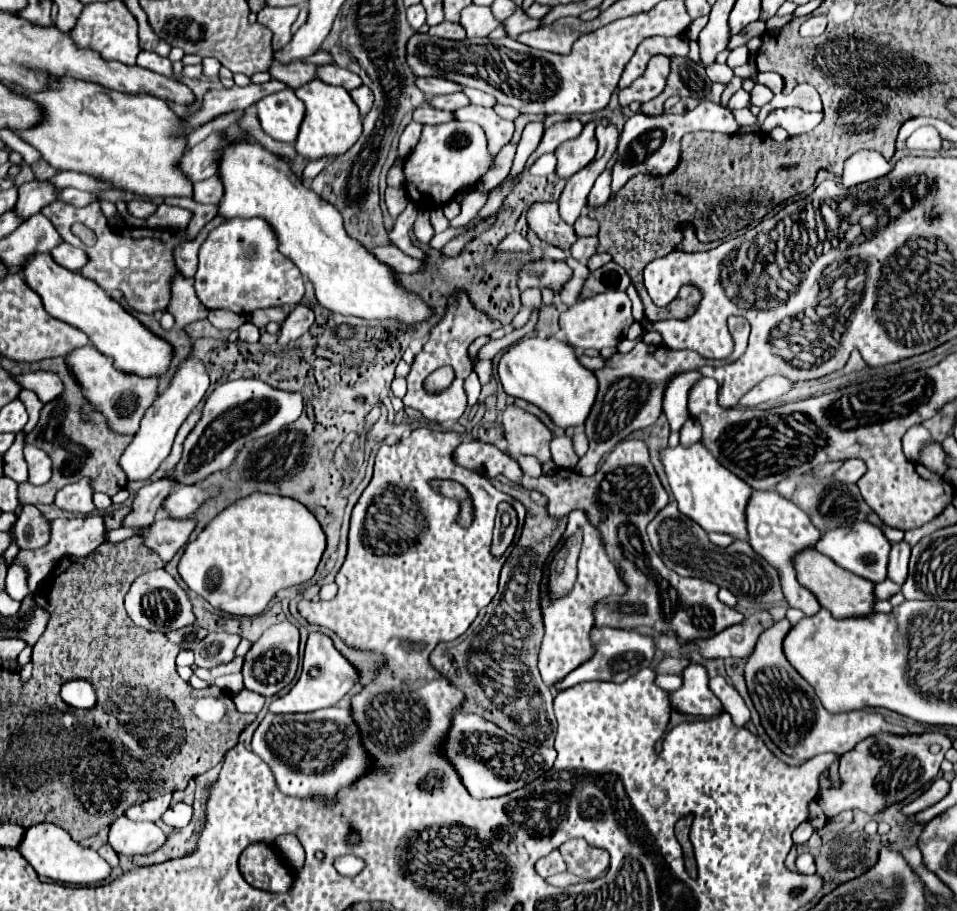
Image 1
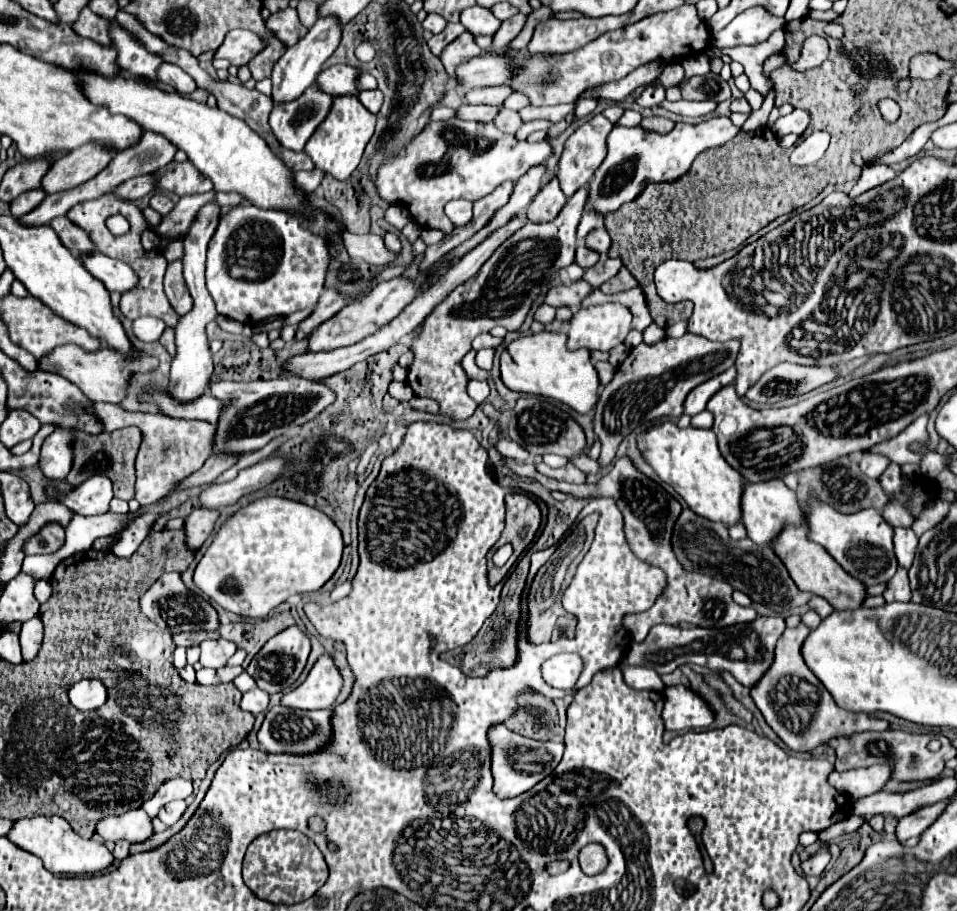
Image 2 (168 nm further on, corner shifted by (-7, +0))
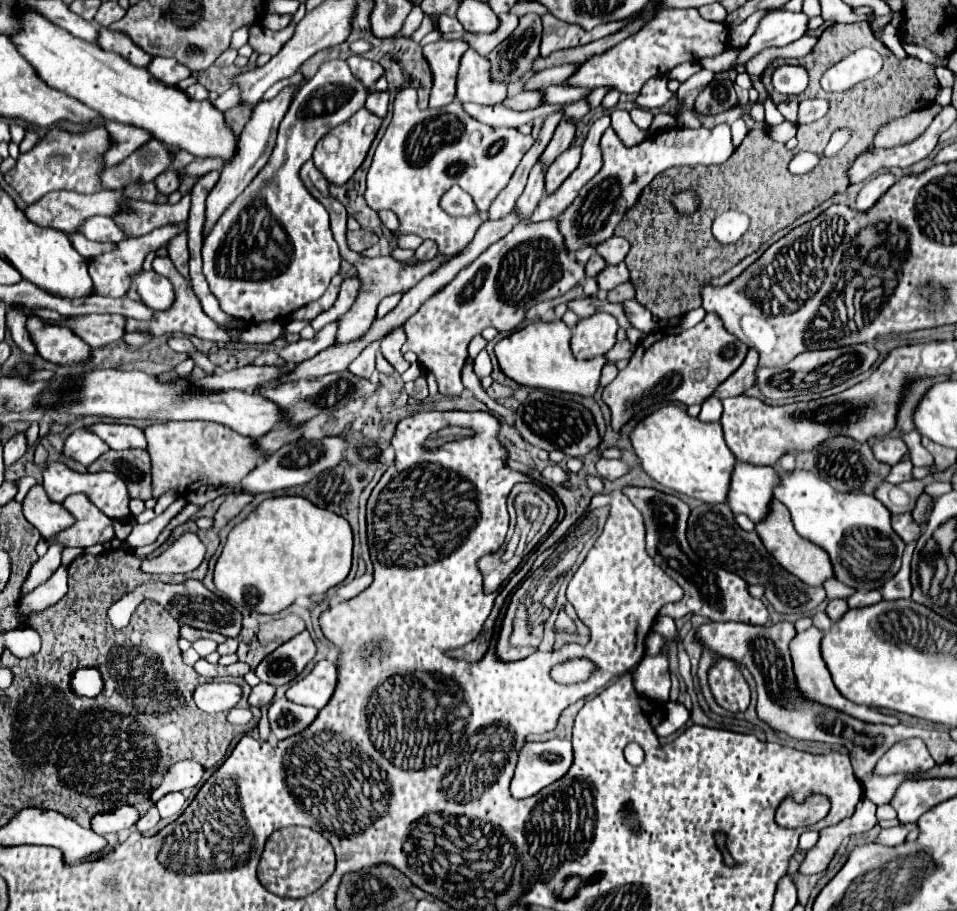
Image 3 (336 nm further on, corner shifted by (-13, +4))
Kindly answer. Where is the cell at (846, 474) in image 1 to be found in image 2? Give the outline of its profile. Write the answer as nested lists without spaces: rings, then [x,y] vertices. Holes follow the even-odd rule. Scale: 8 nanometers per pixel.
[[[865,452],[859,466],[861,466],[861,472],[865,476],[879,478],[883,474],[883,470],[887,468],[887,464],[889,464],[889,458],[885,458],[881,454],[869,454],[869,452]]]

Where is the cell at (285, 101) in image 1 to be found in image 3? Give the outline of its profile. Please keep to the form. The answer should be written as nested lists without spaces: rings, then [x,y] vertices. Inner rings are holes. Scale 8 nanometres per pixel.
[[[331,60],[319,66],[317,74],[301,88],[297,98],[291,102],[285,118],[281,120],[277,144],[269,162],[245,188],[245,192],[239,194],[235,202],[221,214],[221,218],[203,238],[203,274],[225,314],[239,318],[247,324],[279,320],[321,298],[331,278],[339,272],[341,254],[329,228],[329,214],[325,206],[309,196],[309,190],[299,178],[299,170],[311,158],[315,144],[331,128],[347,122],[357,110],[361,110],[371,92],[373,88],[365,86],[351,74],[345,60]]]

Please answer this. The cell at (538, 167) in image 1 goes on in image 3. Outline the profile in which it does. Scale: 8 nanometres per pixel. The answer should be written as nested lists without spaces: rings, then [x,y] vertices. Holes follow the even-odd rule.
[[[405,88],[395,96],[391,124],[375,150],[373,164],[367,174],[365,200],[373,210],[391,210],[397,214],[399,228],[393,232],[393,236],[417,234],[423,240],[433,240],[439,248],[439,254],[453,256],[453,254],[461,252],[473,240],[477,228],[481,226],[479,212],[489,210],[491,200],[495,200],[499,190],[505,188],[505,184],[509,182],[517,164],[521,162],[523,154],[531,146],[533,146],[533,136],[523,136],[521,132],[517,132],[513,128],[491,128],[487,124],[481,124],[463,110],[459,100],[455,100],[443,108],[437,108],[437,110],[431,110],[431,108],[419,110],[419,106],[415,102],[415,90]],[[455,184],[459,184],[465,192],[471,194],[475,208],[477,208],[475,214],[453,218],[443,212],[443,208],[439,206],[439,200]]]

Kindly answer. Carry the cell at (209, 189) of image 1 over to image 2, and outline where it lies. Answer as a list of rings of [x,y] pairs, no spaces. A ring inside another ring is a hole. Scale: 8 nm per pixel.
[[[215,190],[205,192],[205,194],[191,194],[191,196],[183,196],[179,200],[179,204],[173,208],[173,212],[169,216],[163,218],[163,222],[157,228],[159,236],[181,236],[189,230],[191,222],[195,220],[197,212],[215,198]]]

